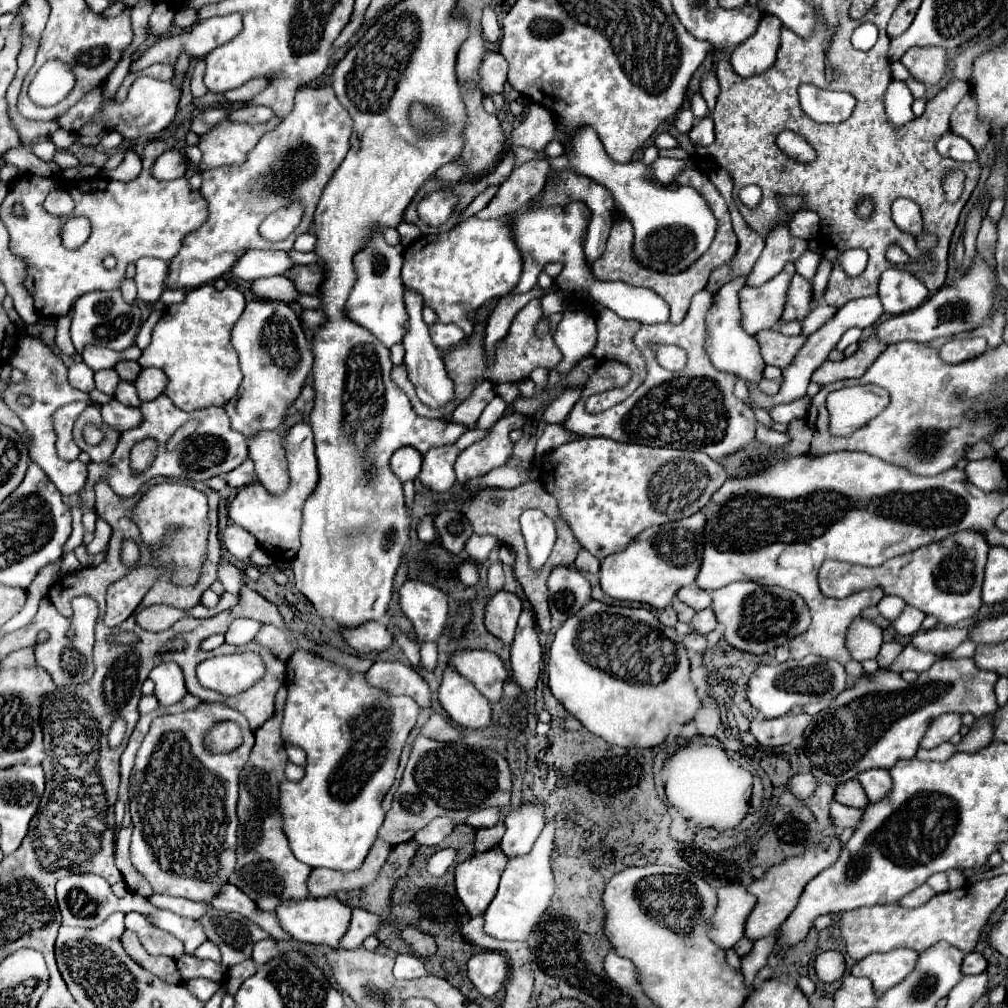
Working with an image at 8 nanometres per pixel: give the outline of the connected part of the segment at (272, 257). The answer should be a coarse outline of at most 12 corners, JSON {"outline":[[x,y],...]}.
{"outline":[[247,251],[231,267],[237,279],[283,275],[285,251]]}

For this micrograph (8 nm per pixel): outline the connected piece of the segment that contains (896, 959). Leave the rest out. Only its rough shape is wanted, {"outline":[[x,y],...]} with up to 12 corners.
{"outline":[[897,947],[869,955],[851,973],[871,977],[877,993],[897,985],[917,951]]}

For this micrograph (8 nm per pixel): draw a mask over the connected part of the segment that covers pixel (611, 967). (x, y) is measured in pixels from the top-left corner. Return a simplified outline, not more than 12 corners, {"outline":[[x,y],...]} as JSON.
{"outline":[[607,953],[605,973],[619,987],[637,987],[631,961]]}

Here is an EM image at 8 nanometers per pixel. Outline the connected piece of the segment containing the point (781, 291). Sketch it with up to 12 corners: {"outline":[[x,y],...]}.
{"outline":[[795,265],[739,291],[749,335],[775,327]]}

